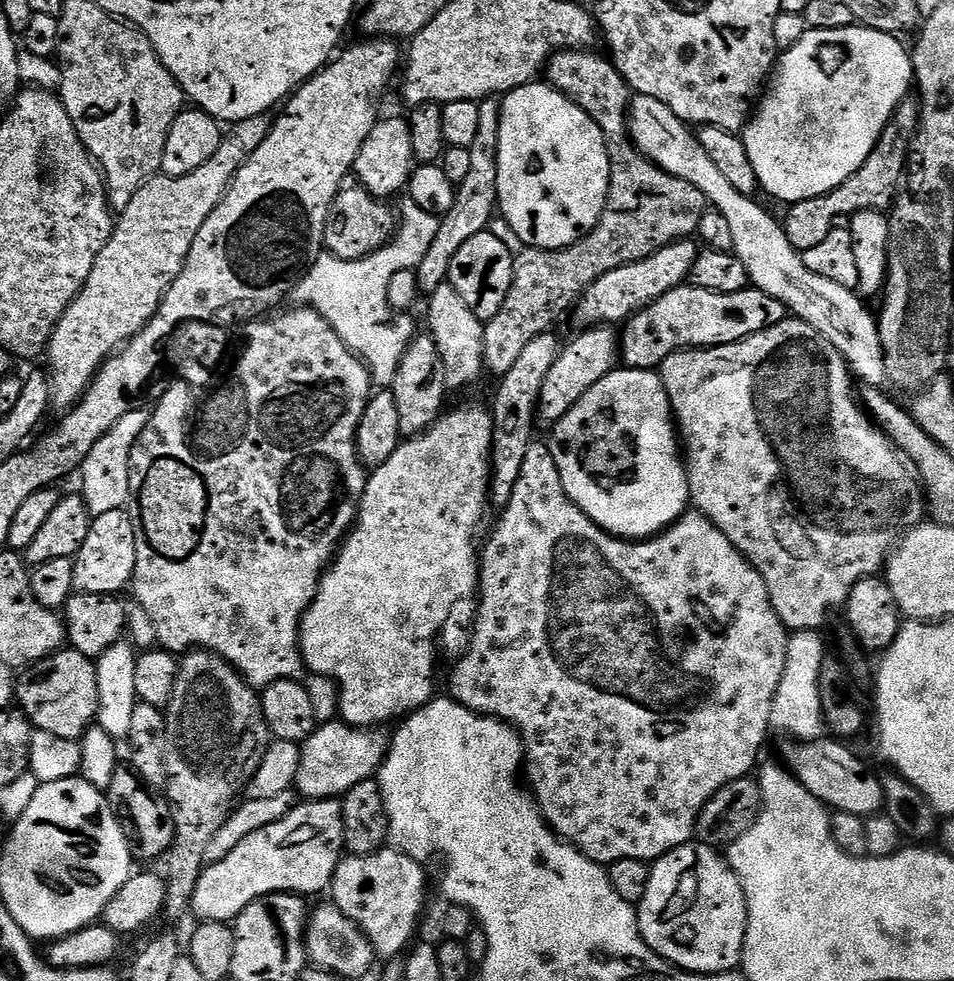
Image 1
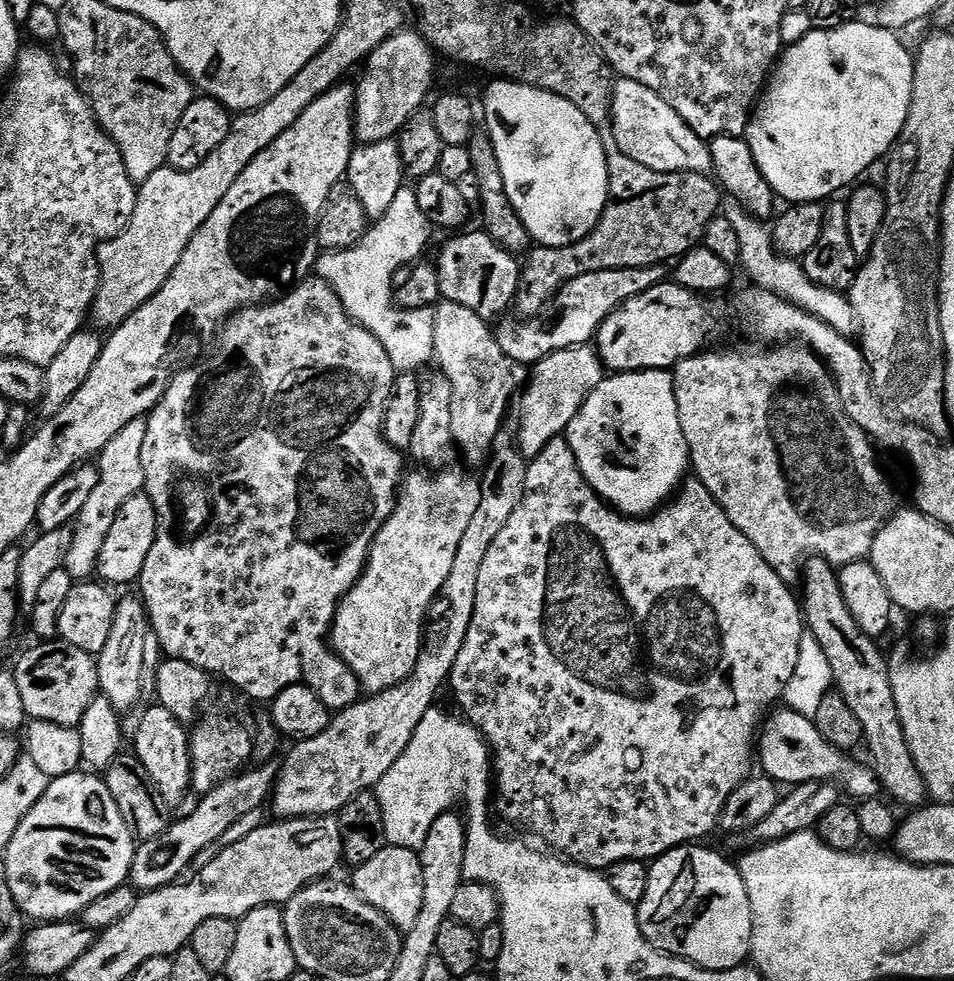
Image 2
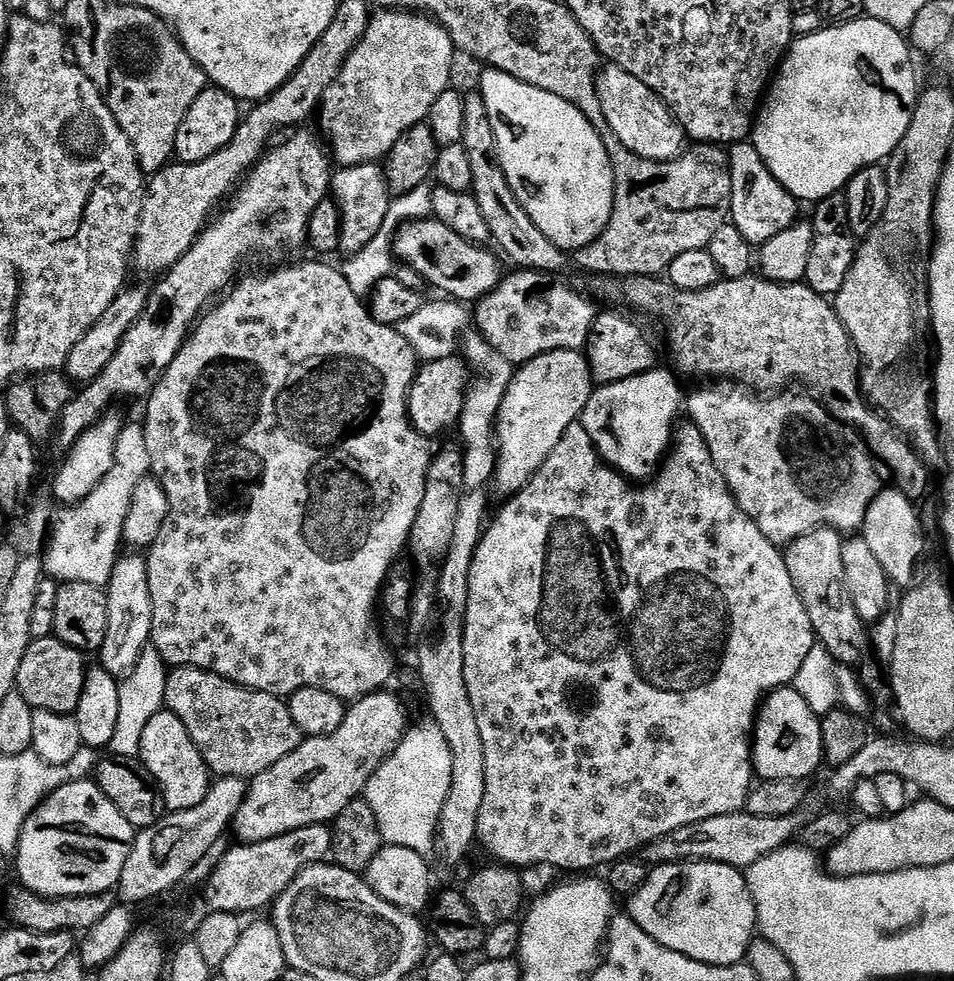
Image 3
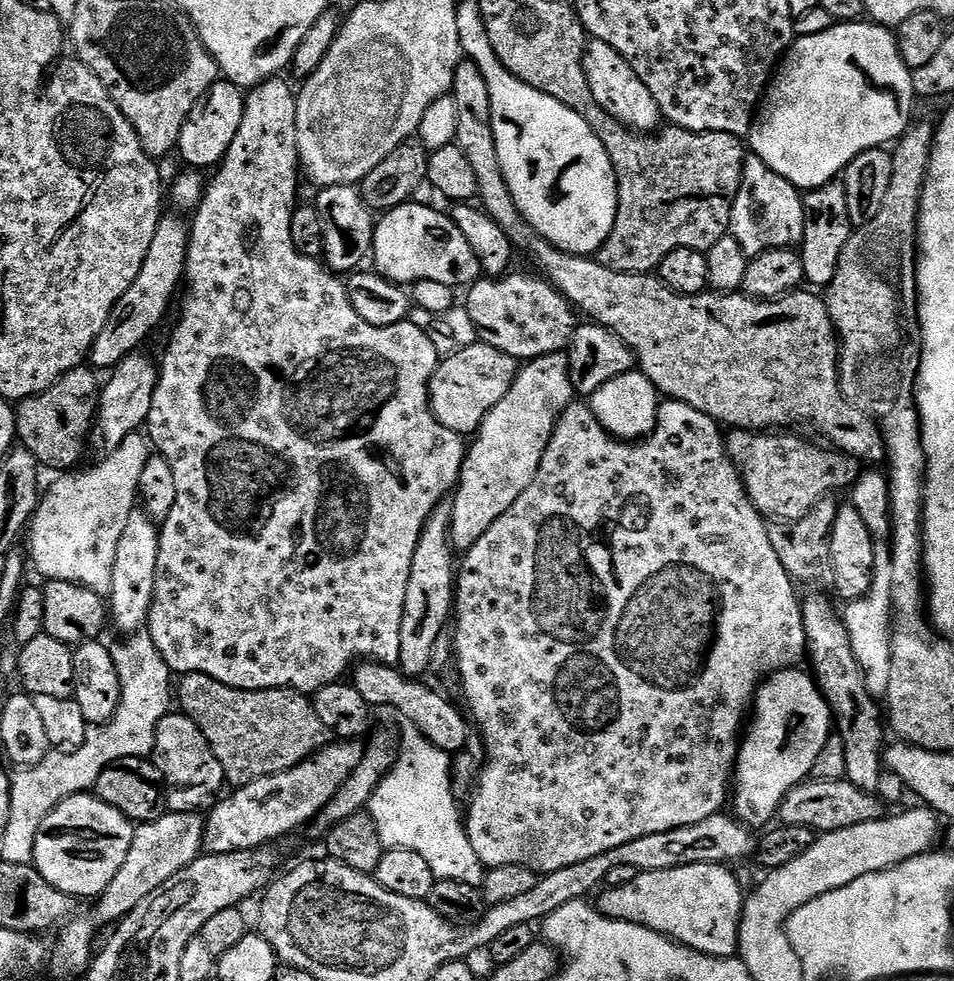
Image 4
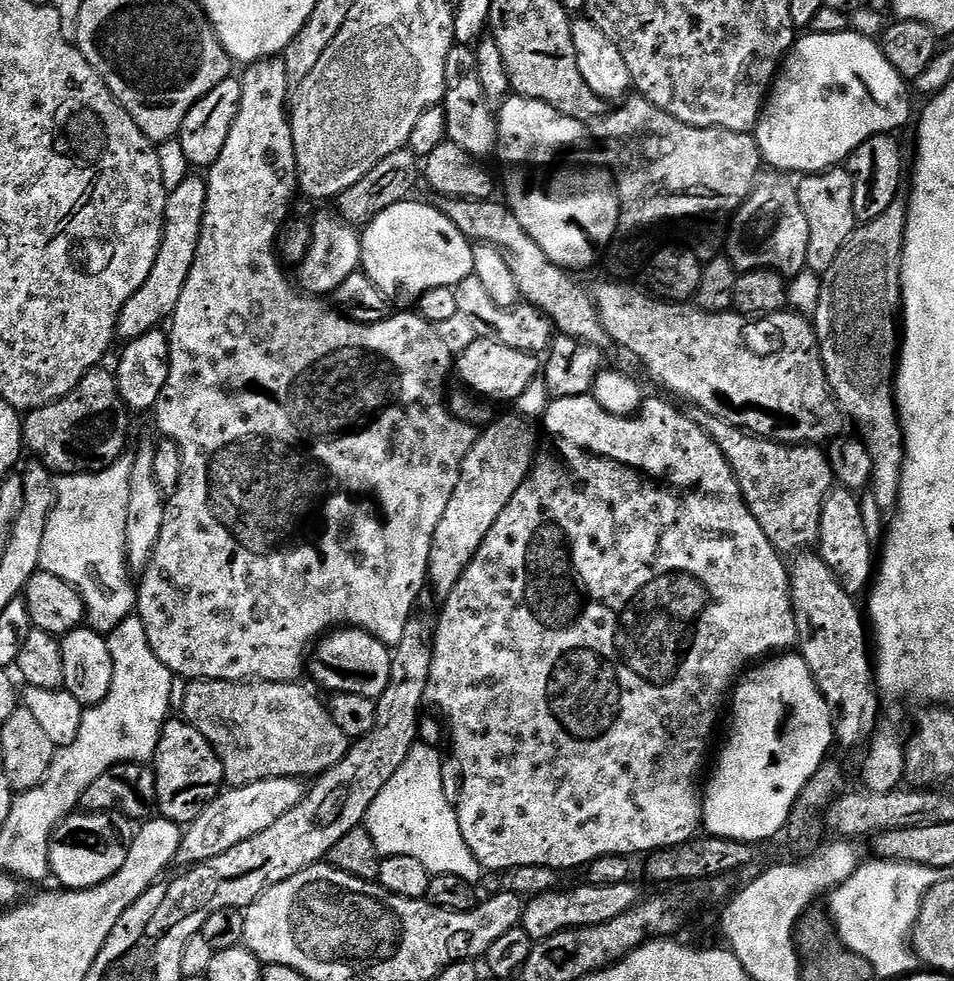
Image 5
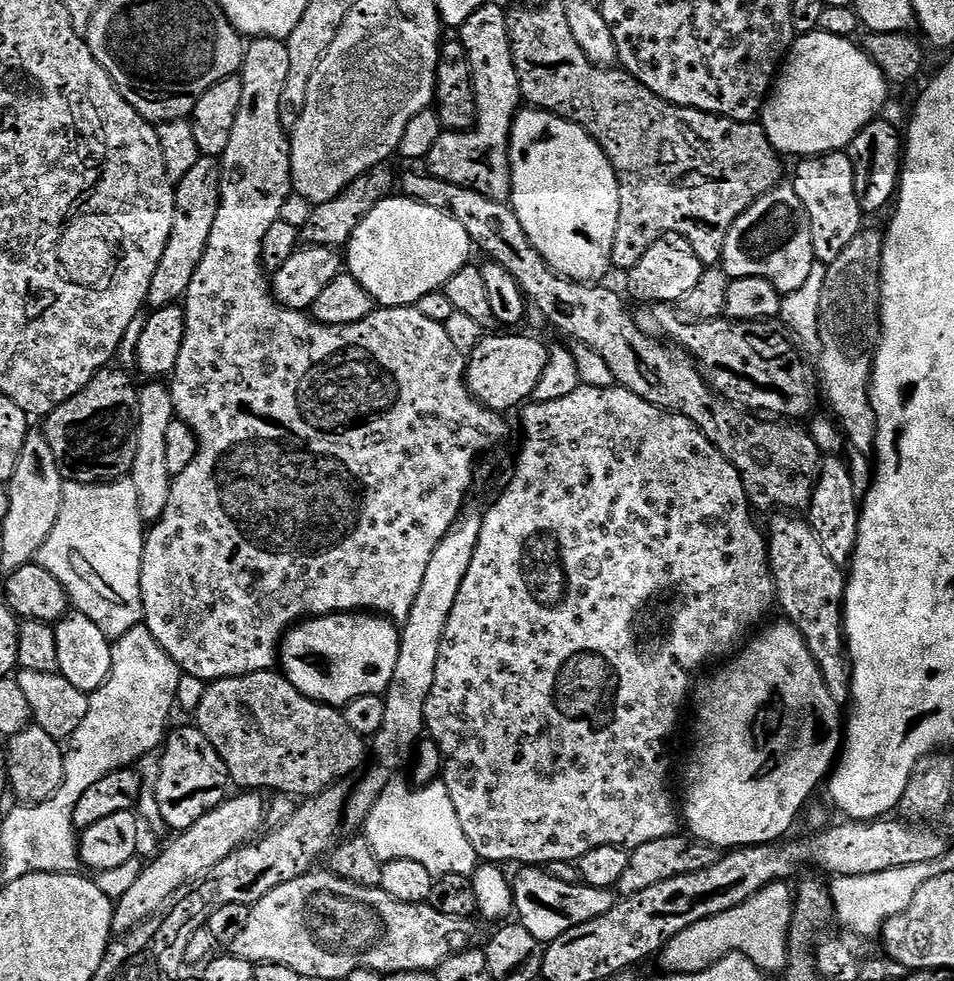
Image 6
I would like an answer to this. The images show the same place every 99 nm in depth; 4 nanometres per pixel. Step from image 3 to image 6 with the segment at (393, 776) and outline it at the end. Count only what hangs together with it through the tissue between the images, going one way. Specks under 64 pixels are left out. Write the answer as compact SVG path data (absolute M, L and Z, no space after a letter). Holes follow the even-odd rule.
M408 782L388 784L378 802L374 802L362 835L374 846L374 854L378 854L380 861L410 858L410 862L422 862L433 878L446 874L472 876L480 864L470 838L466 838L466 830L462 830L458 810L440 782L427 786L413 786Z

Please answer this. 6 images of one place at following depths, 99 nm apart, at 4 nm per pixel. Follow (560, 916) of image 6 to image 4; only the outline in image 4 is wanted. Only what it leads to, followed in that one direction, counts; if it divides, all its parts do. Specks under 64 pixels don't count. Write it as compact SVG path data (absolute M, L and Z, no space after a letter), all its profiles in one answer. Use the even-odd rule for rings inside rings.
M691 864L678 866L674 870L637 872L634 882L626 882L626 886L605 887L599 893L598 907L606 918L630 922L639 928L649 928L667 936L669 940L693 948L695 952L717 958L732 958L738 952L740 916L744 913L746 899L745 889L740 889L740 880L732 870L723 864Z

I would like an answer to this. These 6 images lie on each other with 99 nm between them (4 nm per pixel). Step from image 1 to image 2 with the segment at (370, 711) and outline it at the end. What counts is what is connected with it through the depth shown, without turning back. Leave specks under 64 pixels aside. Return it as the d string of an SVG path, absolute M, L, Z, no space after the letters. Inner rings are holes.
M451 468L437 471L440 472L437 476L416 472L413 476L403 477L394 511L374 538L360 581L344 595L344 601L336 611L330 633L332 651L350 666L365 693L390 690L414 670L426 639L428 611L443 593L446 578L450 578L450 569L454 567L454 554L458 554L458 545L462 543L462 534L474 510L478 510L479 483L466 473Z

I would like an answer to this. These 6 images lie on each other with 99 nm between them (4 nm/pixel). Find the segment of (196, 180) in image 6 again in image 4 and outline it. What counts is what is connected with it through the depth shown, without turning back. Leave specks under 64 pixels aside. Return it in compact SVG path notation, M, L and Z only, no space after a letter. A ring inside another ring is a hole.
M161 215L158 230L154 234L154 242L150 242L146 262L142 262L142 270L138 278L134 278L134 286L130 286L130 290L126 290L126 294L118 298L106 326L102 326L102 334L94 338L94 346L90 353L90 364L93 369L115 368L118 362L122 362L122 358L137 351L141 347L140 343L163 322L164 315L168 312L168 303L175 294L177 297L178 289L186 280L189 231L190 224L187 219L179 220L176 216Z

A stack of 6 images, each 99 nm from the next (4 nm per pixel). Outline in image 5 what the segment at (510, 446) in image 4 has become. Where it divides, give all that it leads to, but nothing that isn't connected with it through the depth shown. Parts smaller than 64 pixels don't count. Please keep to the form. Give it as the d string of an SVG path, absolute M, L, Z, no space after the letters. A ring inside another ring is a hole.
M537 378L530 386L526 386L526 391L522 393L522 398L518 398L507 409L505 416L500 416L496 421L493 419L485 432L481 431L477 435L474 446L470 454L462 462L462 470L458 474L458 486L454 486L454 494L450 494L450 502L446 506L446 511L442 514L442 519L438 522L438 530L434 530L434 542L430 546L430 562L428 563L428 584L430 588L437 592L440 598L448 596L458 586L458 578L466 574L466 566L478 554L482 542L486 542L486 534L490 534L490 526L498 522L498 514L506 510L510 498L518 494L522 482L534 467L534 461L538 455L538 437L542 432L542 421L550 397L548 388L543 379Z

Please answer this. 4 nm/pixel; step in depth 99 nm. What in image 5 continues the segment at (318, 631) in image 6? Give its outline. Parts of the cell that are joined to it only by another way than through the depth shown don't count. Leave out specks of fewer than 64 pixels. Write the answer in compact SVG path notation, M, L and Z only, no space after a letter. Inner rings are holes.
M341 627L339 630L333 630L323 637L315 645L314 656L316 652L316 661L311 661L310 676L317 680L322 687L328 691L328 694L345 692L346 694L362 694L366 698L376 700L386 690L390 682L390 662L392 653L387 646L376 636L371 636L360 628Z

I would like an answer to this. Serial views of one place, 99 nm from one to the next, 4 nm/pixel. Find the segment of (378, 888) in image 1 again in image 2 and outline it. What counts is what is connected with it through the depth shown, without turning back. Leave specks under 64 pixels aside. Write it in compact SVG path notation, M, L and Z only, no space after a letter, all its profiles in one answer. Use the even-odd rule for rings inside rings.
M386 846L370 862L355 865L356 872L350 877L350 883L358 895L374 910L382 913L386 919L399 928L401 933L410 930L422 911L422 866L415 851L406 848Z

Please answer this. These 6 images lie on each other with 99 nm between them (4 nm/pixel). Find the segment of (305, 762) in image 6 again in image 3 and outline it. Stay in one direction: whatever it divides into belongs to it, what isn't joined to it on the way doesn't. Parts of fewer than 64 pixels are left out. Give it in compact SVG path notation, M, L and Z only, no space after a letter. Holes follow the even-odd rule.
M173 667L168 673L164 702L167 711L182 718L182 726L190 730L190 738L194 738L194 746L198 746L202 758L208 763L209 772L217 777L233 776L239 780L251 781L253 776L262 774L262 770L270 770L274 762L282 762L286 754L300 747L302 733L298 726L294 726L294 718L290 718L290 710L281 697L242 688L201 668Z

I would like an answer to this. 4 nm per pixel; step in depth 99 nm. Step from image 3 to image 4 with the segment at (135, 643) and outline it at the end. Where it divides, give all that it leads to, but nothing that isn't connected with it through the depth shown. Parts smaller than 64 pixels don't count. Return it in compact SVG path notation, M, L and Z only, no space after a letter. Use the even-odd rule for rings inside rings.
M137 510L130 514L122 538L118 538L118 551L114 554L114 574L110 593L110 624L120 634L139 632L148 623L150 606L154 598L154 574L158 574L159 527Z

